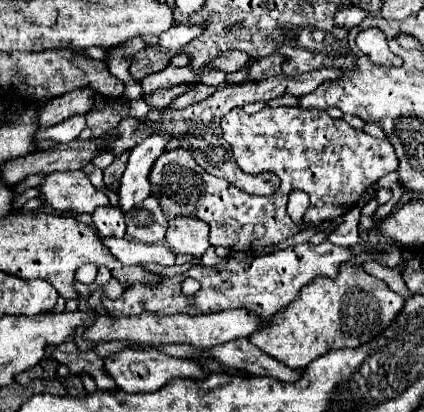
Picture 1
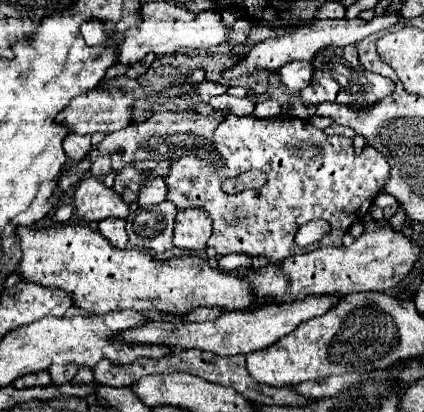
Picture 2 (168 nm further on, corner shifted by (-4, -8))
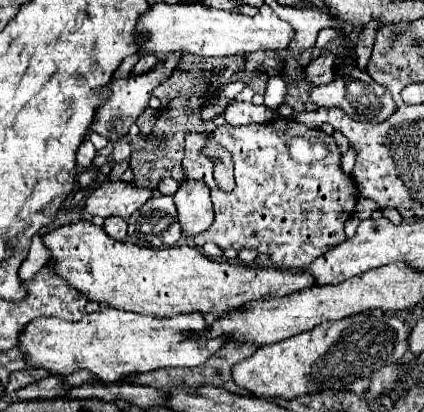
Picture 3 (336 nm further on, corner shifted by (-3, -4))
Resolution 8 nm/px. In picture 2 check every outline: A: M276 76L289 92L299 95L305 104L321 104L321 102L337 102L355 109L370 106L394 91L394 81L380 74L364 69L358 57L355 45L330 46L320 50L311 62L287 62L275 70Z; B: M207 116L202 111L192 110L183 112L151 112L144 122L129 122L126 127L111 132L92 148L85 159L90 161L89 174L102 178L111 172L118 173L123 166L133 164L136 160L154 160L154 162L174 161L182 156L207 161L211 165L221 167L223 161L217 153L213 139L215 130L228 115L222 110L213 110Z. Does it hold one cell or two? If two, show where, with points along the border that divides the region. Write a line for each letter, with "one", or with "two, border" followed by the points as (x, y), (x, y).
A: two, border (311, 62), (311, 79), (298, 94)
B: one

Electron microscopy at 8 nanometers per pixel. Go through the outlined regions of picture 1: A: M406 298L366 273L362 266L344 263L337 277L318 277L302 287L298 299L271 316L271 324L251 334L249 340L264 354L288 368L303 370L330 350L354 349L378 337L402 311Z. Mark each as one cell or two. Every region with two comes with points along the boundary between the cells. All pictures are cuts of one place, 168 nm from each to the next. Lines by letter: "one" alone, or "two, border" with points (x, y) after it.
A: one

